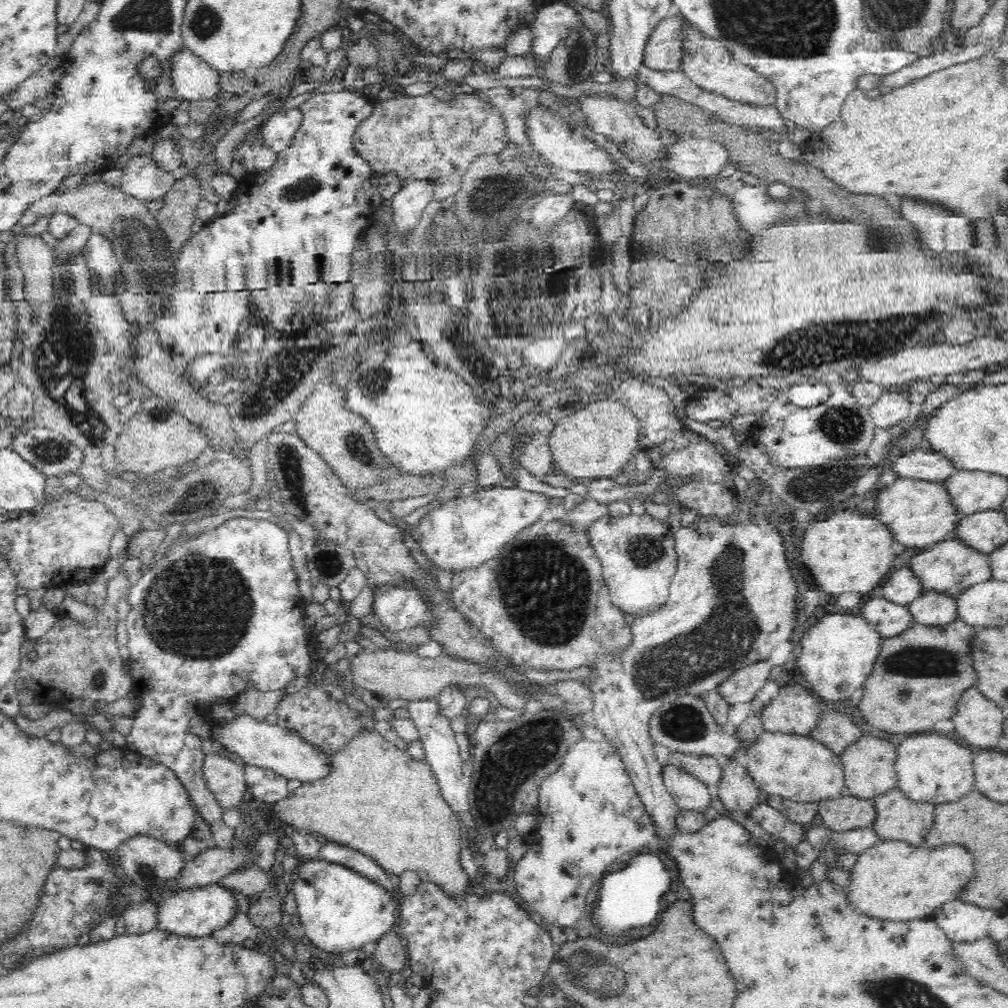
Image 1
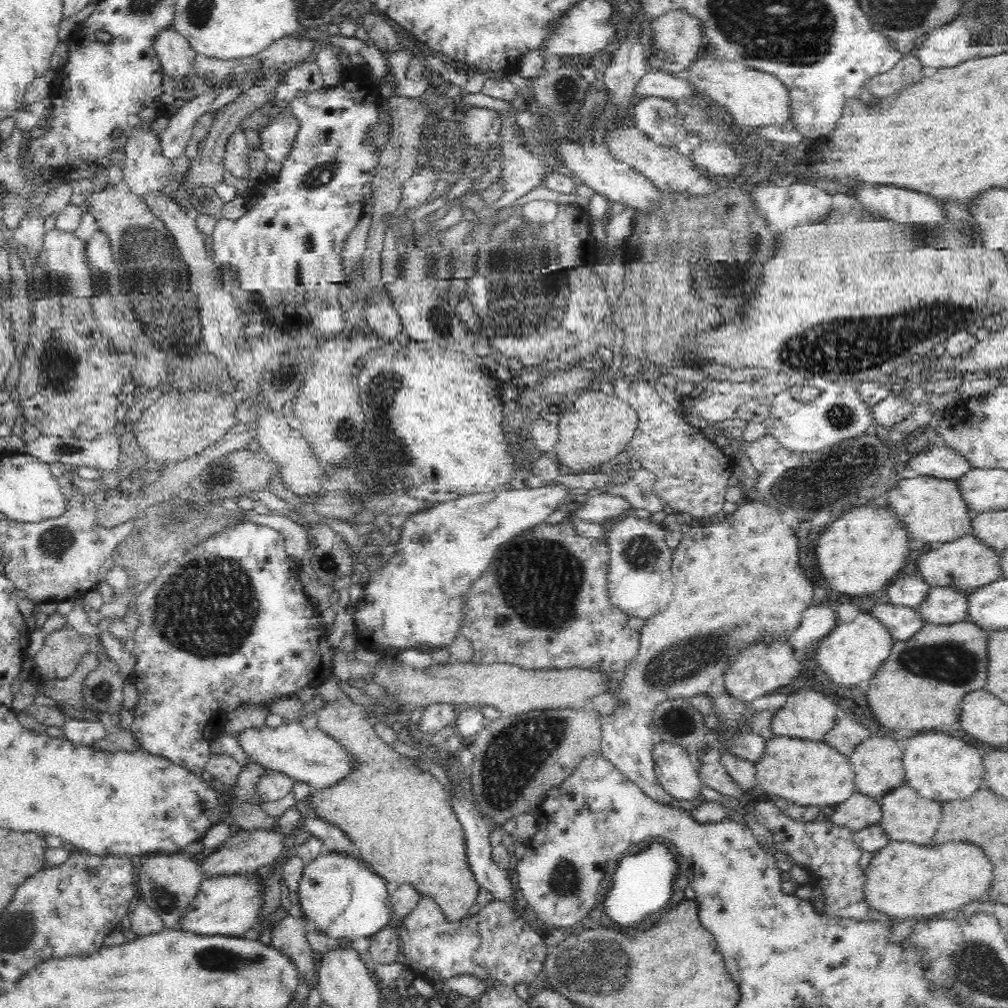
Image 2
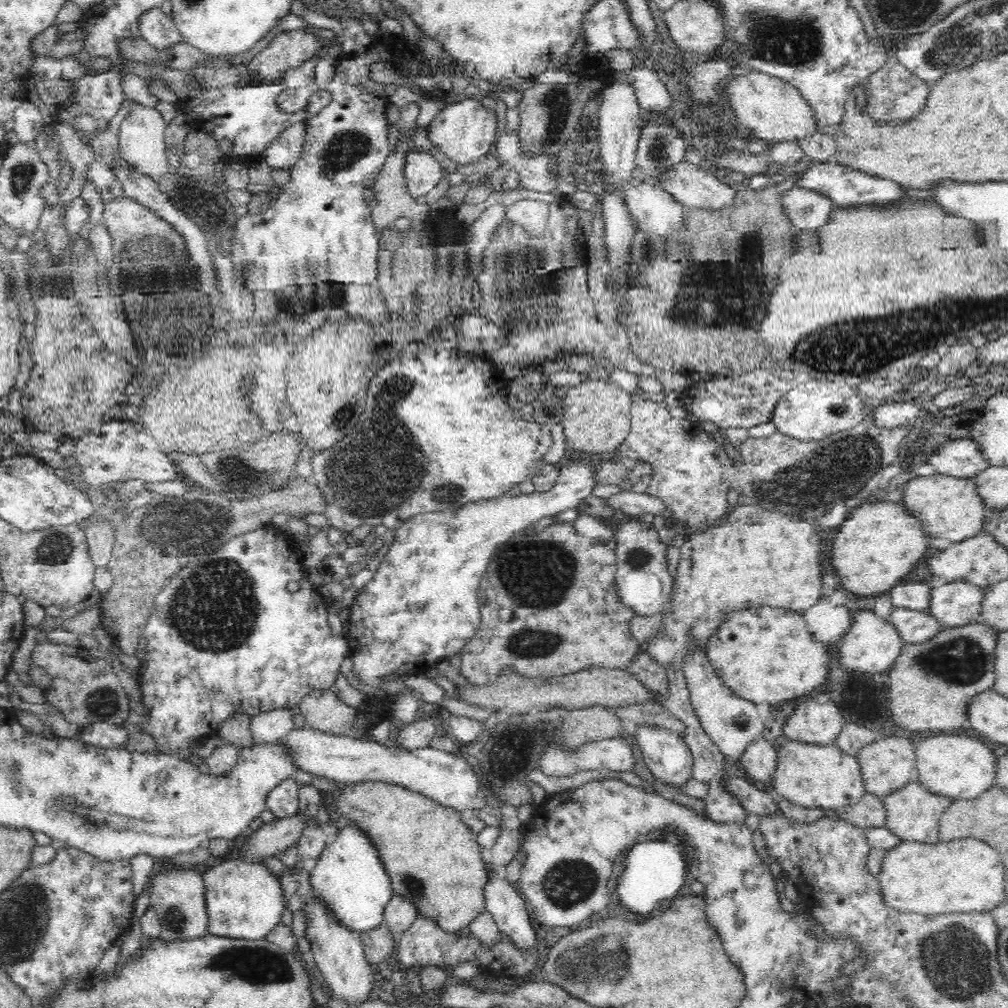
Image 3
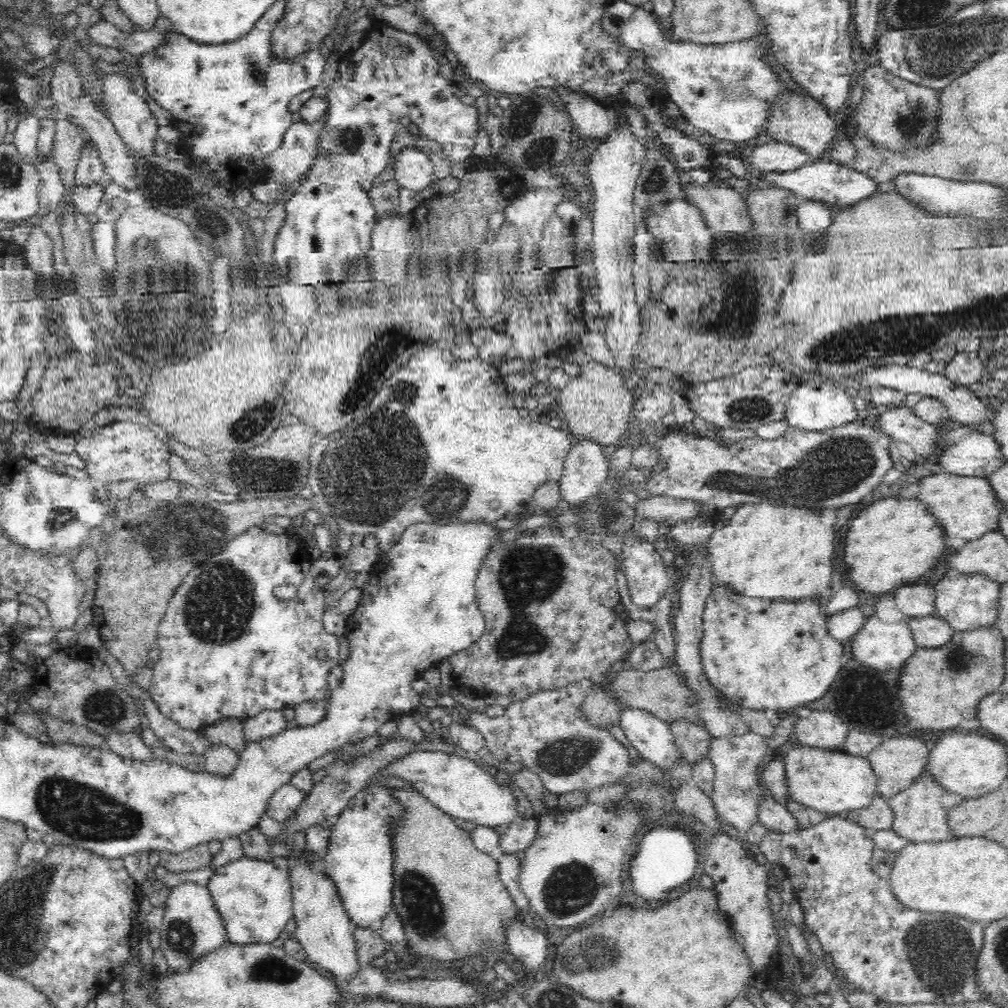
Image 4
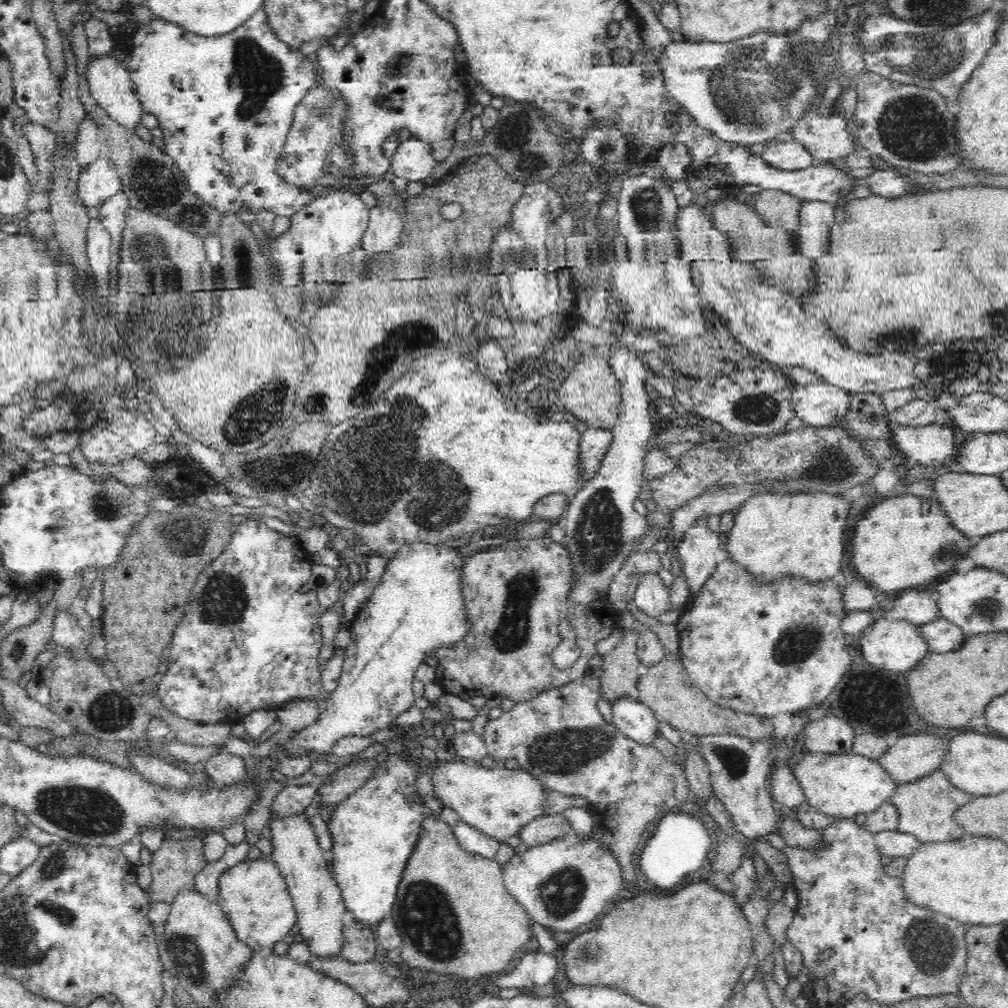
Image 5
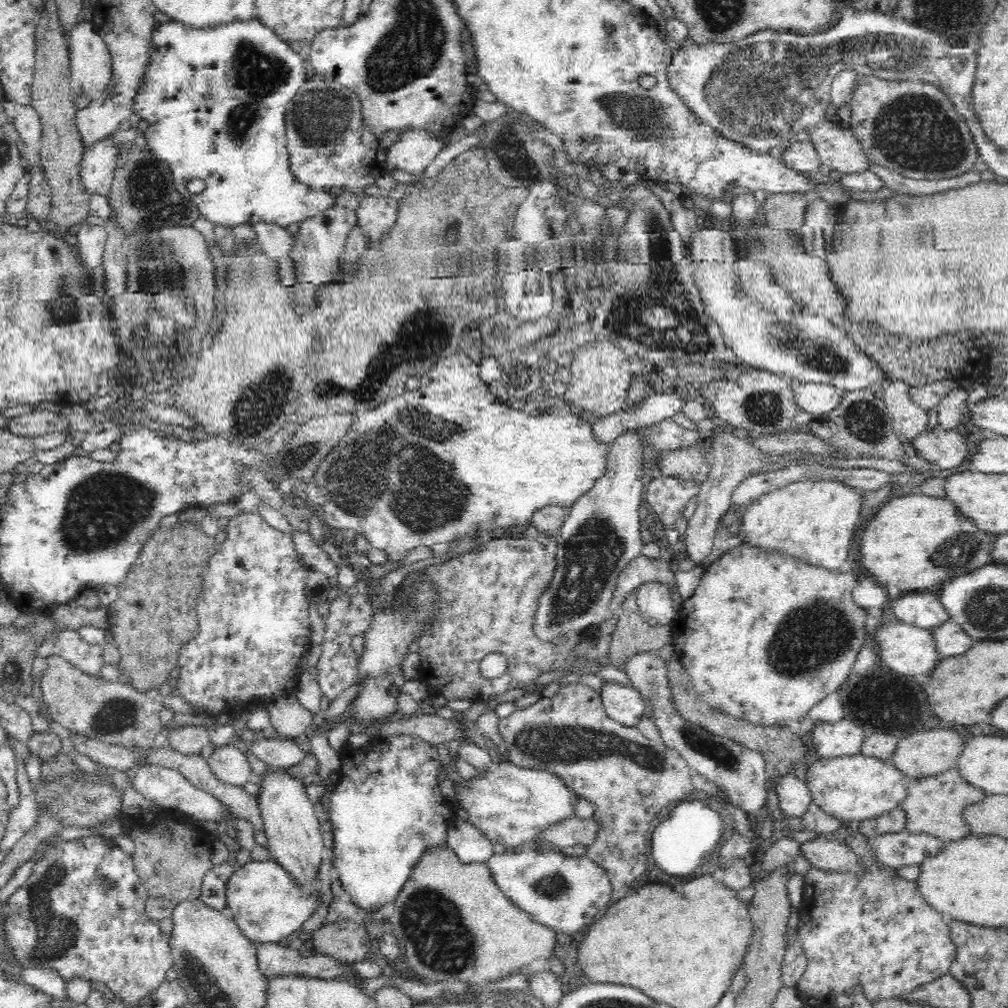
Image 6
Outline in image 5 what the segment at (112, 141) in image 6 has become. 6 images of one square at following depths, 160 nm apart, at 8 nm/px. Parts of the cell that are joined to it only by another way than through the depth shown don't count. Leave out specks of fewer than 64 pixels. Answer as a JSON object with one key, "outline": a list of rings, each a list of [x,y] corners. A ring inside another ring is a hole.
{"outline":[[[100,158],[81,171],[77,193],[86,208],[96,208],[122,191],[121,178],[115,165],[110,159]]]}

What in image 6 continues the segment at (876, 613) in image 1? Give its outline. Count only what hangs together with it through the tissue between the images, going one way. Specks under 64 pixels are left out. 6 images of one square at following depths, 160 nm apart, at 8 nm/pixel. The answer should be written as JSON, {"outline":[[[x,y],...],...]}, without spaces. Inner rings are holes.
{"outline":[[[950,618],[940,623],[940,626],[932,627],[931,631],[940,658],[964,654],[974,642],[966,631]]]}

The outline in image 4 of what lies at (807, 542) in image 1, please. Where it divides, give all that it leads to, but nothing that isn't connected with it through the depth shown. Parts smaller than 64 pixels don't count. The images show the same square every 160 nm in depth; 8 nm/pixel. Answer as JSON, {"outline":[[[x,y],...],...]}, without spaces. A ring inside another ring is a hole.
{"outline":[[[898,496],[884,498],[870,504],[850,522],[842,564],[856,590],[868,594],[888,592],[896,586],[914,582],[918,576],[934,568],[936,558],[940,560],[946,541],[935,518],[920,504],[919,500],[898,500]]]}

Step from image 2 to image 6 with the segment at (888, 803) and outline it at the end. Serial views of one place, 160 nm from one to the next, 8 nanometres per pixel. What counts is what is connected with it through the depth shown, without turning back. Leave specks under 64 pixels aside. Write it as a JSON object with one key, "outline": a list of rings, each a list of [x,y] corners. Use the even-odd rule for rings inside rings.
{"outline":[[[956,766],[945,770],[942,774],[935,774],[926,778],[908,781],[906,790],[907,793],[899,804],[899,806],[904,809],[905,812],[906,831],[918,834],[929,834],[929,836],[939,838],[945,843],[966,839],[968,835],[972,834],[969,826],[963,821],[961,814],[964,808],[966,808],[968,805],[973,805],[980,802],[980,800],[985,797],[985,794],[981,792],[979,788],[973,788],[973,786],[970,786],[960,776],[959,770],[957,770]]]}

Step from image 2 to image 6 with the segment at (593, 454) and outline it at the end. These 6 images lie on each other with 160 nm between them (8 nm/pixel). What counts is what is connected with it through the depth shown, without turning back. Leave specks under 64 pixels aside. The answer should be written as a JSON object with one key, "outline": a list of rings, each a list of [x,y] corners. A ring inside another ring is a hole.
{"outline":[[[602,339],[572,354],[572,378],[568,381],[568,390],[565,390],[566,402],[570,408],[590,419],[612,417],[623,410],[632,374],[628,359],[627,354],[615,342]]]}

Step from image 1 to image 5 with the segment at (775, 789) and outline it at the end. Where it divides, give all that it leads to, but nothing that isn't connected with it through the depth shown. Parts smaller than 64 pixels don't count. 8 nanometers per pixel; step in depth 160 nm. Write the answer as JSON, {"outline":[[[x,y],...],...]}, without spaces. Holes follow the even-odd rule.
{"outline":[[[804,751],[799,762],[791,763],[793,776],[800,785],[805,801],[812,808],[837,819],[854,818],[856,814],[871,813],[888,800],[895,784],[877,760],[859,754],[812,753]]]}

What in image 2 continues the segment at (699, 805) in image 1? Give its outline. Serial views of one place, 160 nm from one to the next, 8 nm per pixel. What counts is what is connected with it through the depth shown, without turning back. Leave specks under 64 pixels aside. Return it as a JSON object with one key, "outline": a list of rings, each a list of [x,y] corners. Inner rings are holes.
{"outline":[[[667,742],[654,744],[656,776],[666,792],[675,800],[694,800],[700,796],[700,775],[696,761],[683,748]]]}

